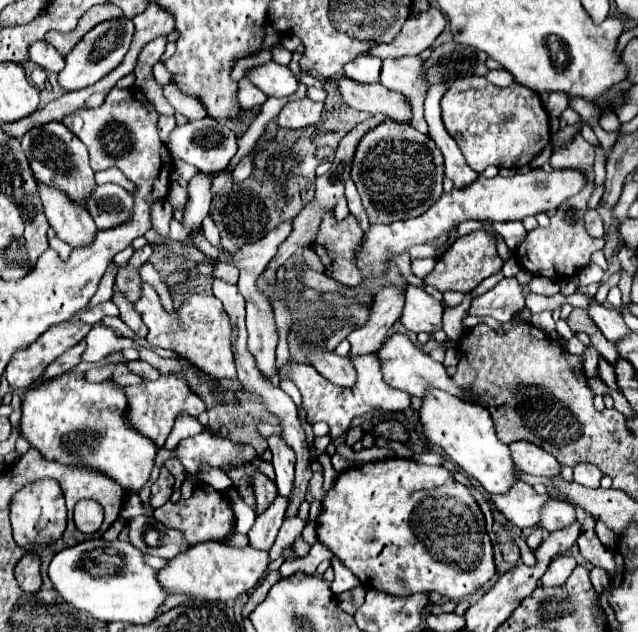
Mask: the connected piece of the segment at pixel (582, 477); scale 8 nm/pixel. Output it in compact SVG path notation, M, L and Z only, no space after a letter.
M584 464L584 466L576 466L574 470L574 482L588 486L588 488L600 488L600 480L602 480L602 470L598 470L592 464Z

